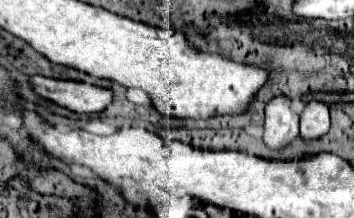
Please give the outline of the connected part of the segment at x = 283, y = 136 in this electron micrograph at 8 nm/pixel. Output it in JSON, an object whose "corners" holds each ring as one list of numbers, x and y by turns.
{"corners":[[273,98,265,108,263,142,271,150,287,148,299,136,299,116,291,110,291,100]]}

